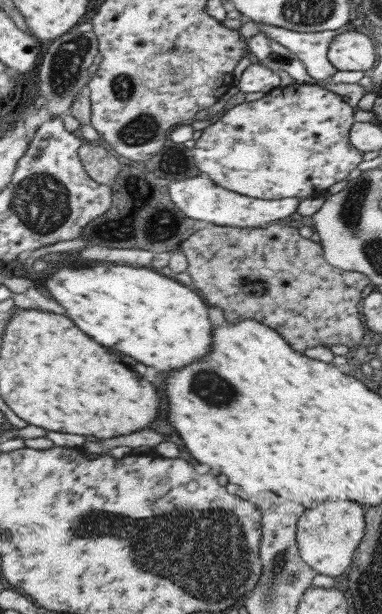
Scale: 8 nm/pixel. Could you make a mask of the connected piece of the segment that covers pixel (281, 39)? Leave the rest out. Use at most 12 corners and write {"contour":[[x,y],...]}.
{"contour":[[256,24],[322,82],[337,71],[326,53],[338,30],[291,32]]}

